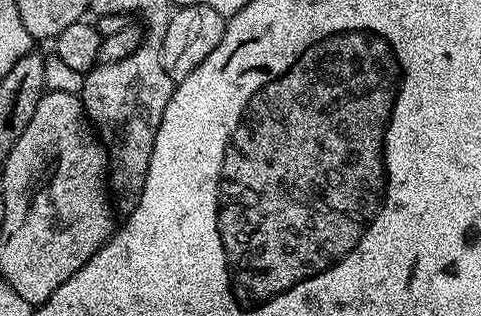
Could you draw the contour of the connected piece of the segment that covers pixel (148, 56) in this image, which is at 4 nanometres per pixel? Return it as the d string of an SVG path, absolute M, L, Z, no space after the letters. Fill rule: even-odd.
M143 24L143 39L135 54L123 58L123 62L97 64L84 73L79 95L85 115L108 154L109 180L141 180L146 184L153 134L161 125L163 110L175 87L161 61L161 43L168 25L153 28L153 24Z

